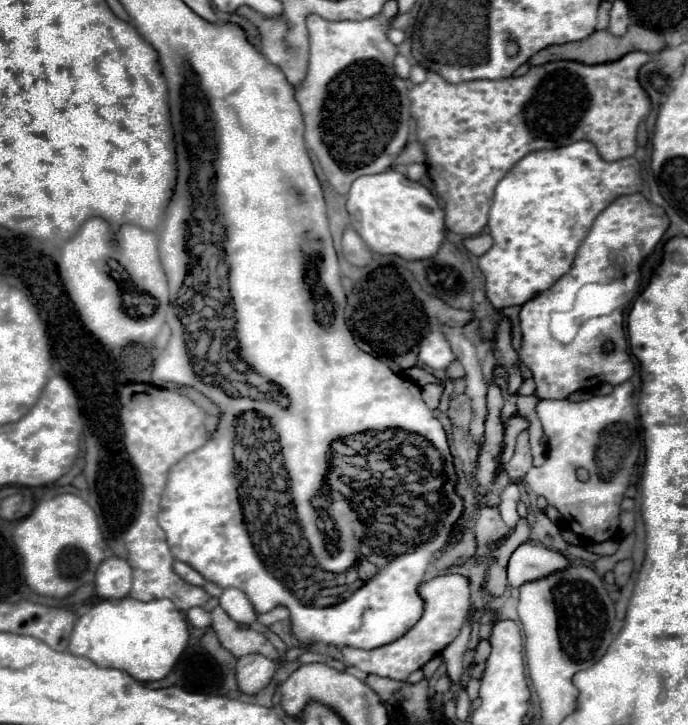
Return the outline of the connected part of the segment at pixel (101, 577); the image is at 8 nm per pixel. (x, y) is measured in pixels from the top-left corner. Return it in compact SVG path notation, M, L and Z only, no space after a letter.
M111 556L95 572L95 592L99 598L125 598L131 590L131 566L127 560Z

